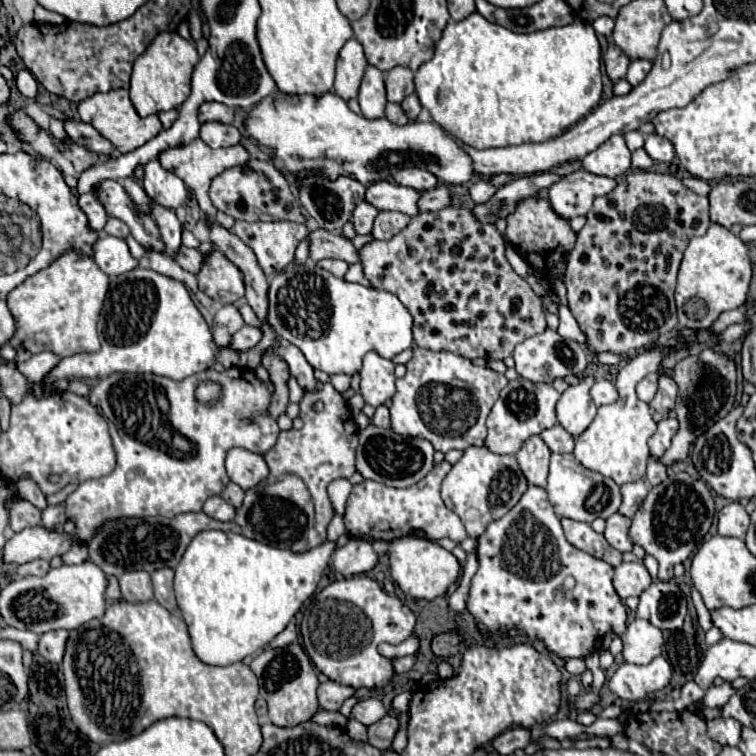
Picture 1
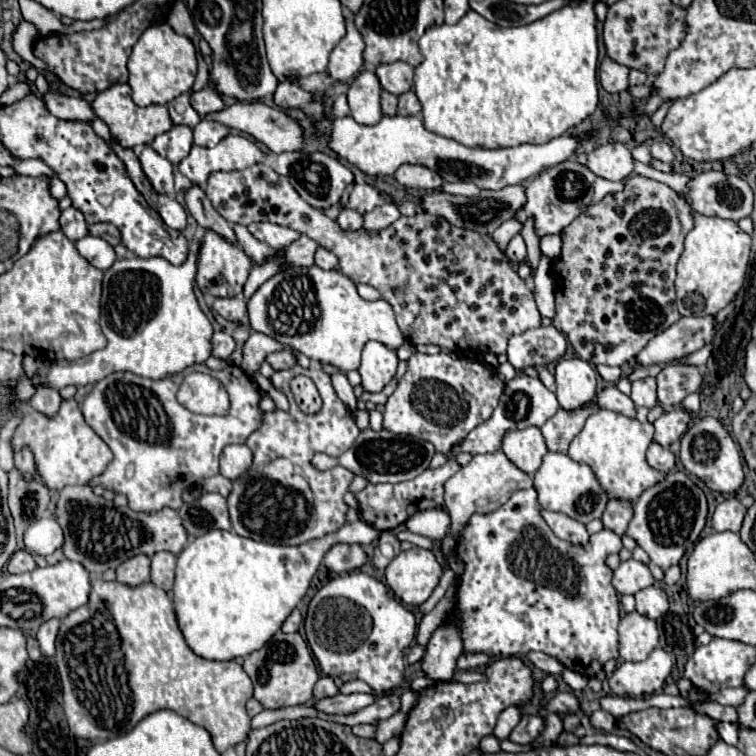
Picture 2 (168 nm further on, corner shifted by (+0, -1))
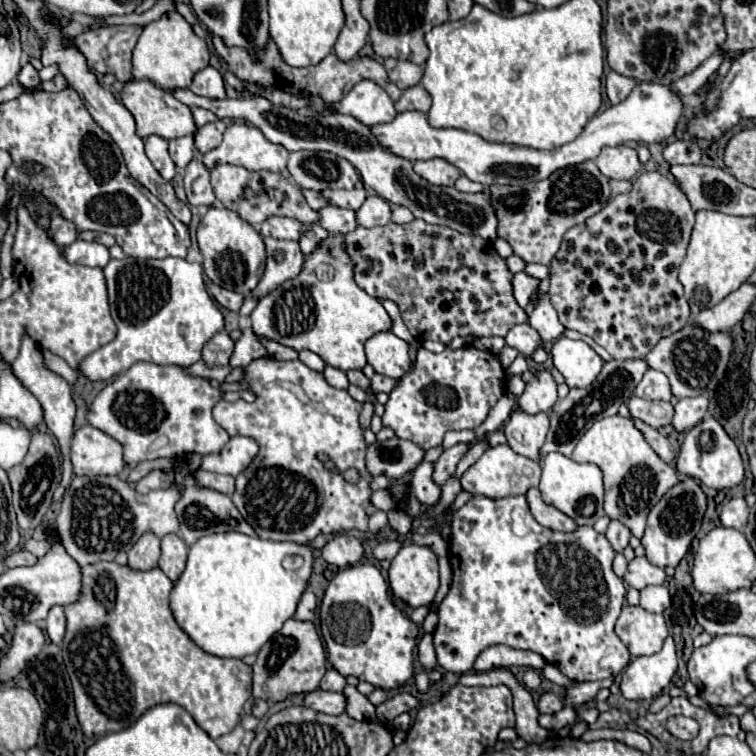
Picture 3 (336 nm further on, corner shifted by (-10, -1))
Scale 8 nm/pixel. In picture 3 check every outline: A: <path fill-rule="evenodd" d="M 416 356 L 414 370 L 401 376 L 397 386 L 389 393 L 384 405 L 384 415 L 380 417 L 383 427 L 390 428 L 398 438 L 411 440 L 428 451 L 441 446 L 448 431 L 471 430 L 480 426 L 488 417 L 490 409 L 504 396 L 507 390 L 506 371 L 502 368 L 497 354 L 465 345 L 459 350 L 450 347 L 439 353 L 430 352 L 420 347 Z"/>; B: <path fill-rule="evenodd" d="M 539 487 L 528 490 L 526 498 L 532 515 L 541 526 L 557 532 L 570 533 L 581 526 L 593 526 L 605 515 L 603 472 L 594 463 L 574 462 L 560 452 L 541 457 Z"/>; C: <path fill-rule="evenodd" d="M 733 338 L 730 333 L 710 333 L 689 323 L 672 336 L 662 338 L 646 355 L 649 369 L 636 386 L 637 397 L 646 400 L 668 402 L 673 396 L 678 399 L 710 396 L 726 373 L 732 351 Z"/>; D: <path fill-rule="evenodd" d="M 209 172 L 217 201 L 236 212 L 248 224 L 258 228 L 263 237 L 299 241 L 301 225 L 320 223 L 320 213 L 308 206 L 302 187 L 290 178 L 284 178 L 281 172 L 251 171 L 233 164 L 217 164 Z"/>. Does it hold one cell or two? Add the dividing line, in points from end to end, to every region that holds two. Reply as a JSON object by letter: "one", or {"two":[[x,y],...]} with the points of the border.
{"A":"one","B":{"two":[[539,487],[540,496],[546,503],[567,514],[578,525]]},"C":{"two":[[649,369],[657,369],[663,373],[668,380],[673,394]]},"D":{"two":[[301,224],[290,216],[272,215],[267,217],[257,227]]}}

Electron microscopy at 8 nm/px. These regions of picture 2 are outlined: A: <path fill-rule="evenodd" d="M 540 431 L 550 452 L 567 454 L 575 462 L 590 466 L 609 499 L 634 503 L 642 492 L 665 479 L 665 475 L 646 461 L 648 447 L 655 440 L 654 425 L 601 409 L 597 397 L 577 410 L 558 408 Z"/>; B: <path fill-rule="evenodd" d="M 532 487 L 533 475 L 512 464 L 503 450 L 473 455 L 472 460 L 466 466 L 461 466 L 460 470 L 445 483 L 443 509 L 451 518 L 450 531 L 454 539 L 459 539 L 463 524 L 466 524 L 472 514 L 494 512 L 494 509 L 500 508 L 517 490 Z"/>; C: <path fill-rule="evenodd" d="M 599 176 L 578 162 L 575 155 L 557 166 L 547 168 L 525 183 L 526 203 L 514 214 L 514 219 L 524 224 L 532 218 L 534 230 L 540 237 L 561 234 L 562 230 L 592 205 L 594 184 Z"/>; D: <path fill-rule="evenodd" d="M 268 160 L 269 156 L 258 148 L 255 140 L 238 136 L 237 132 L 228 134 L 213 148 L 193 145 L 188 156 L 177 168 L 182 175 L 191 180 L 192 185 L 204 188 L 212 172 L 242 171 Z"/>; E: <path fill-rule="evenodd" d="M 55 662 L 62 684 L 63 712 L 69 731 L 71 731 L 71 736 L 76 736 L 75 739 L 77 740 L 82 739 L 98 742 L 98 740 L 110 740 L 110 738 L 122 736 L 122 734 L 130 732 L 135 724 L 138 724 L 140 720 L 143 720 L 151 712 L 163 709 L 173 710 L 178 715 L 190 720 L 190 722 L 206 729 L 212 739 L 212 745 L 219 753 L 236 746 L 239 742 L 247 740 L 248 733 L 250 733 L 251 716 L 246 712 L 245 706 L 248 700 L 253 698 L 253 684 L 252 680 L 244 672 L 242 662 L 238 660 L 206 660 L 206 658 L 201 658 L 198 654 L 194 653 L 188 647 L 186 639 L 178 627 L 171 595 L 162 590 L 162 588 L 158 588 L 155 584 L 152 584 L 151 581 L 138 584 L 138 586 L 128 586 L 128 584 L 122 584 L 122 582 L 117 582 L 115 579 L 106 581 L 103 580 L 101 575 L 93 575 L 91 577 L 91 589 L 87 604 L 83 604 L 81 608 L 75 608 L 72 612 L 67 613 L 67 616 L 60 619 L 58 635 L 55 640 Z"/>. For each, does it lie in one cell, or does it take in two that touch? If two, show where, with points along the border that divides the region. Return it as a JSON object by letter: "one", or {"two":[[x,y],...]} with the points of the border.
{"A":{"two":[[600,409],[596,410],[584,422],[581,430],[568,444],[567,453]]},"B":"one","C":"one","D":"one","E":"one"}

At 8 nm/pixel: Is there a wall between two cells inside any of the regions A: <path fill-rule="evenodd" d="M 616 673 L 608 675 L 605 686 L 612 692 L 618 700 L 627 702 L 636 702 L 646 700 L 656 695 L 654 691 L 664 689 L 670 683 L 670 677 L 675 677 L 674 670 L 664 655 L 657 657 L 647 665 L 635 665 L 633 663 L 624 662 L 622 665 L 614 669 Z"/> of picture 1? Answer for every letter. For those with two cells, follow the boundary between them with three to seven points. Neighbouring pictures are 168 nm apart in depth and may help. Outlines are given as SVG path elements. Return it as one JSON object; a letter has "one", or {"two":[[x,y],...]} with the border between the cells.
{"A":"one"}

